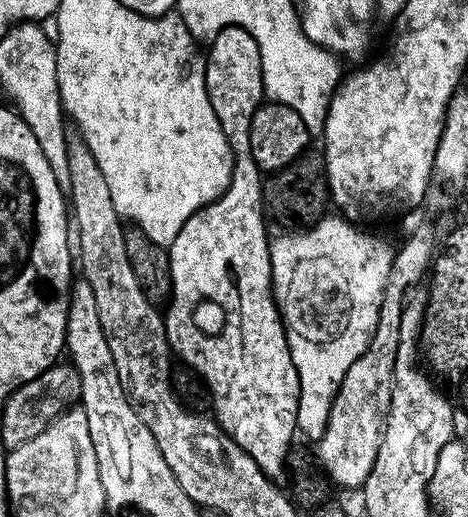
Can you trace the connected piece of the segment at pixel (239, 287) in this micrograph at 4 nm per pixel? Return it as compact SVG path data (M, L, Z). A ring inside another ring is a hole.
M225 27L225 29L212 40L209 47L210 55L208 51L208 54L205 56L206 88L208 89L208 97L212 101L212 109L216 113L216 117L224 129L226 140L230 143L232 150L234 150L234 176L226 192L216 201L212 201L206 207L201 207L199 211L192 213L192 217L188 217L188 221L184 221L180 233L176 233L176 237L170 242L168 250L170 255L171 293L168 306L164 311L166 336L170 342L171 352L173 352L177 358L179 355L179 357L186 362L183 364L198 376L199 380L204 384L208 395L210 391L210 399L214 402L214 411L212 410L212 415L213 418L217 419L218 424L222 426L224 433L228 437L232 437L232 441L236 441L236 445L240 445L240 449L244 449L244 453L248 453L248 457L252 457L252 461L256 461L256 465L260 465L260 469L269 479L278 481L281 480L281 475L285 476L287 474L287 455L290 451L292 440L294 439L292 437L296 435L298 431L298 402L302 399L302 382L298 376L296 365L292 361L292 353L290 352L290 346L286 340L286 326L282 323L282 314L278 312L278 306L274 300L272 265L270 264L271 240L268 238L268 235L266 239L266 223L268 224L268 219L264 214L264 204L262 202L264 175L263 172L258 170L256 161L252 157L252 145L250 144L252 117L264 99L260 53L258 52L258 46L252 37L252 33L248 33L243 27Z

